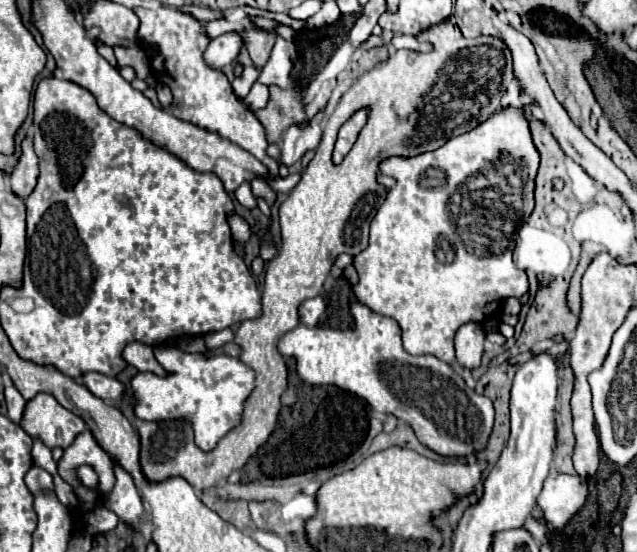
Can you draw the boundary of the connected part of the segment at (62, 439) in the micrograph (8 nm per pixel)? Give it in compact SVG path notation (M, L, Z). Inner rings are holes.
M38 394L26 402L20 426L30 438L38 438L48 448L68 448L76 434L84 432L84 420L66 410L54 396Z

